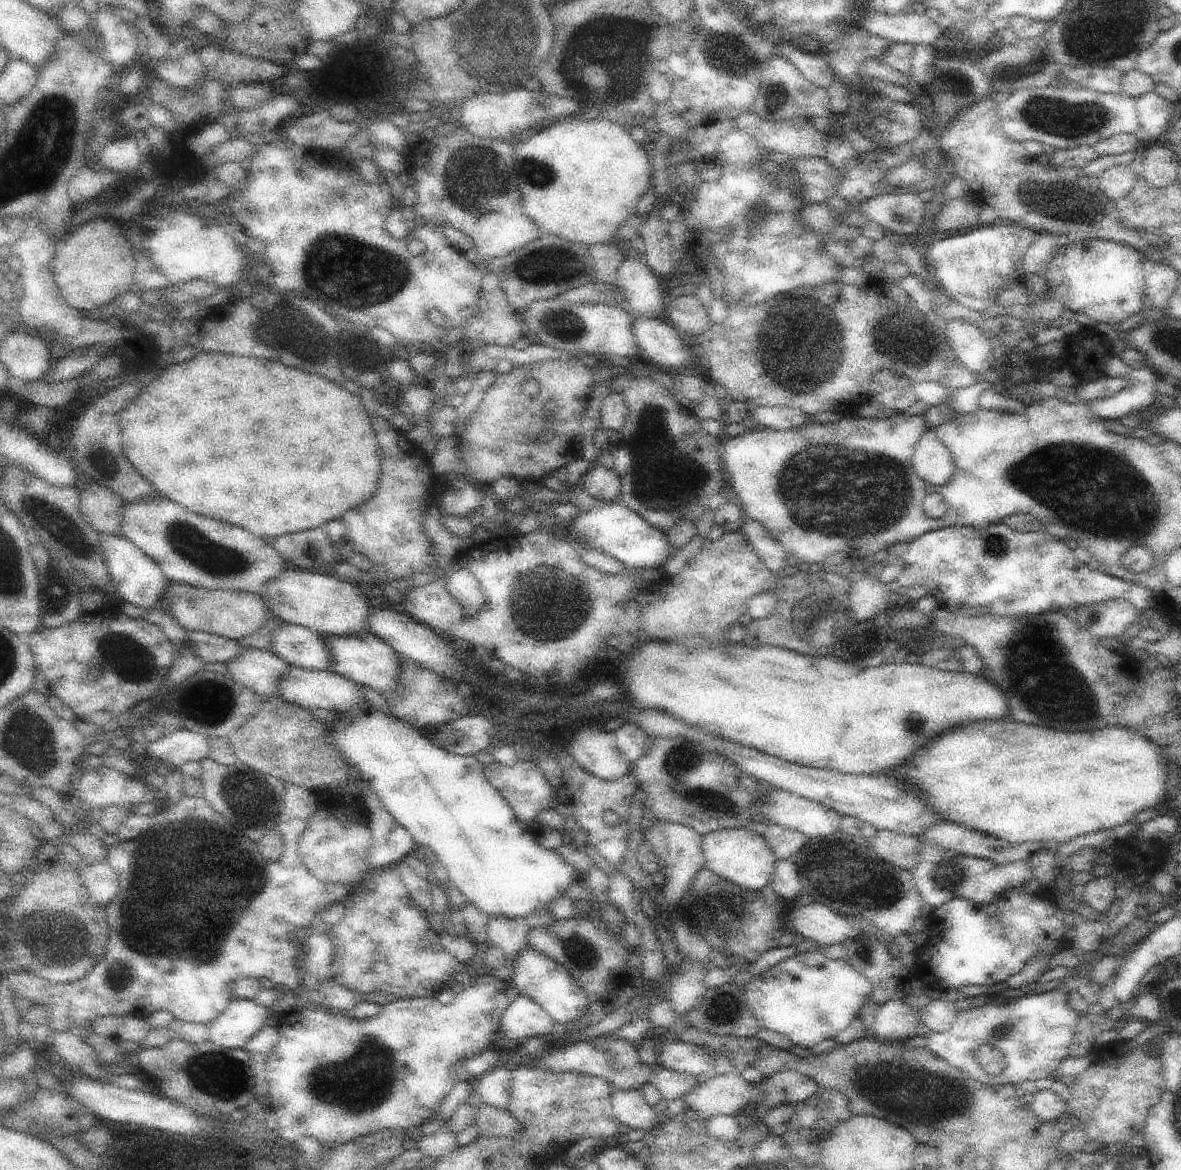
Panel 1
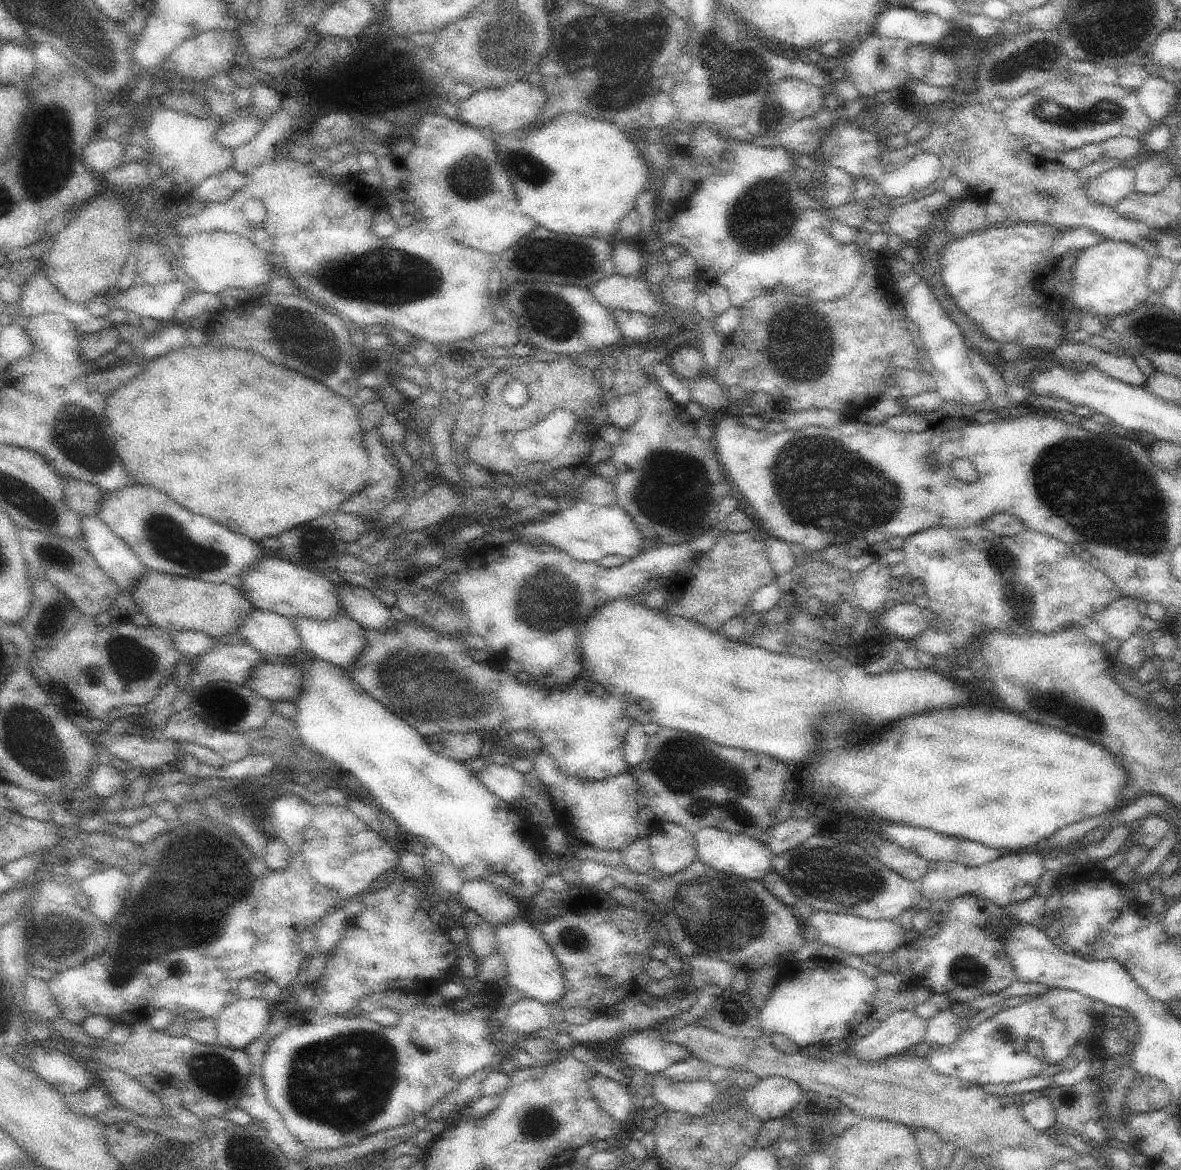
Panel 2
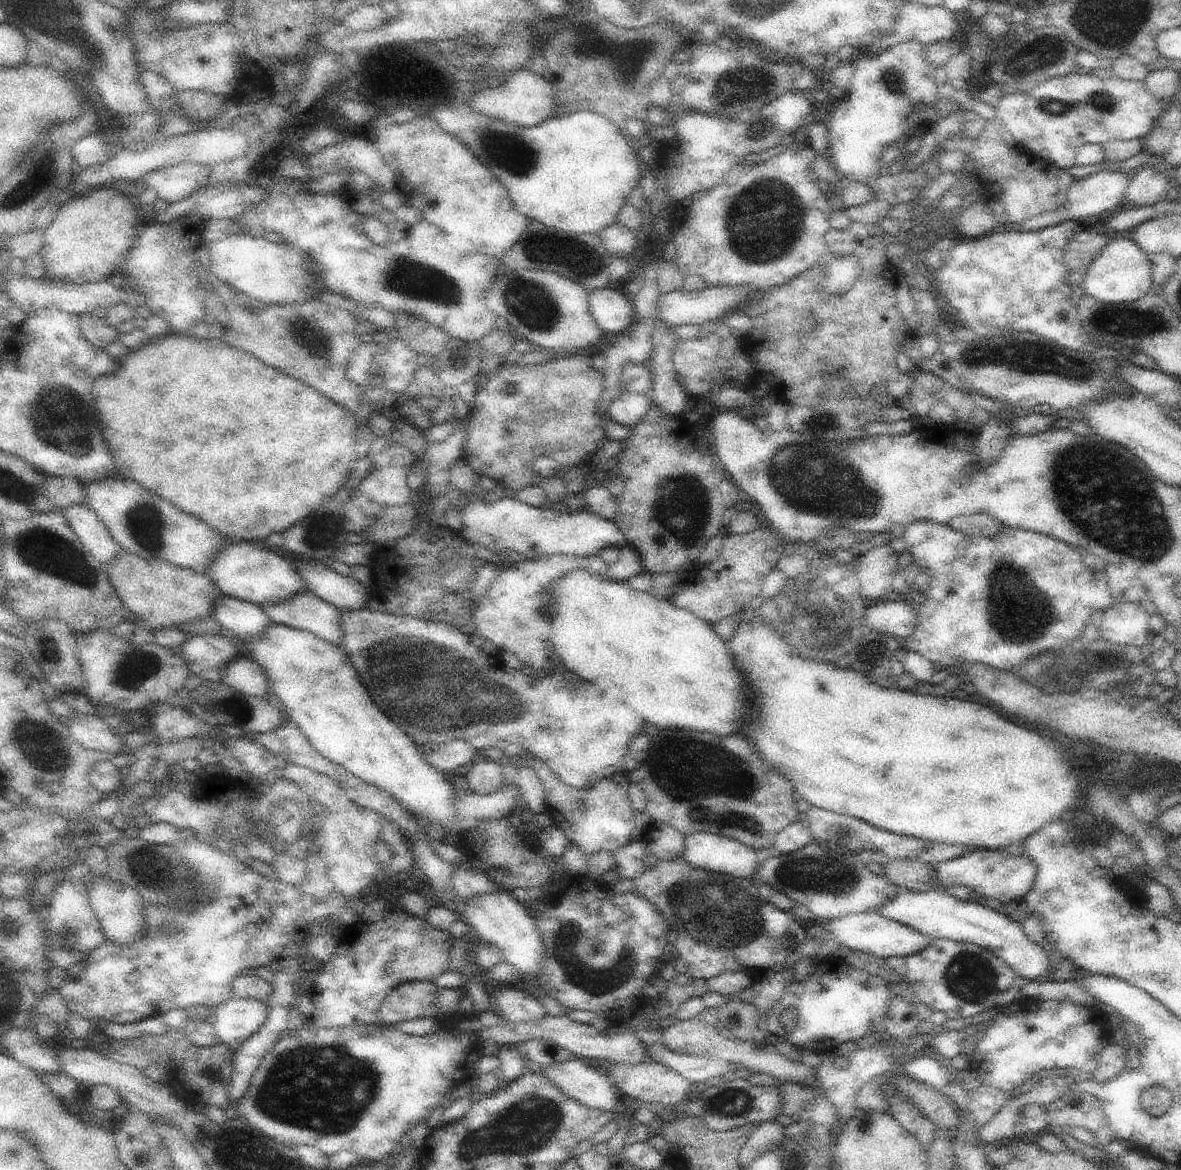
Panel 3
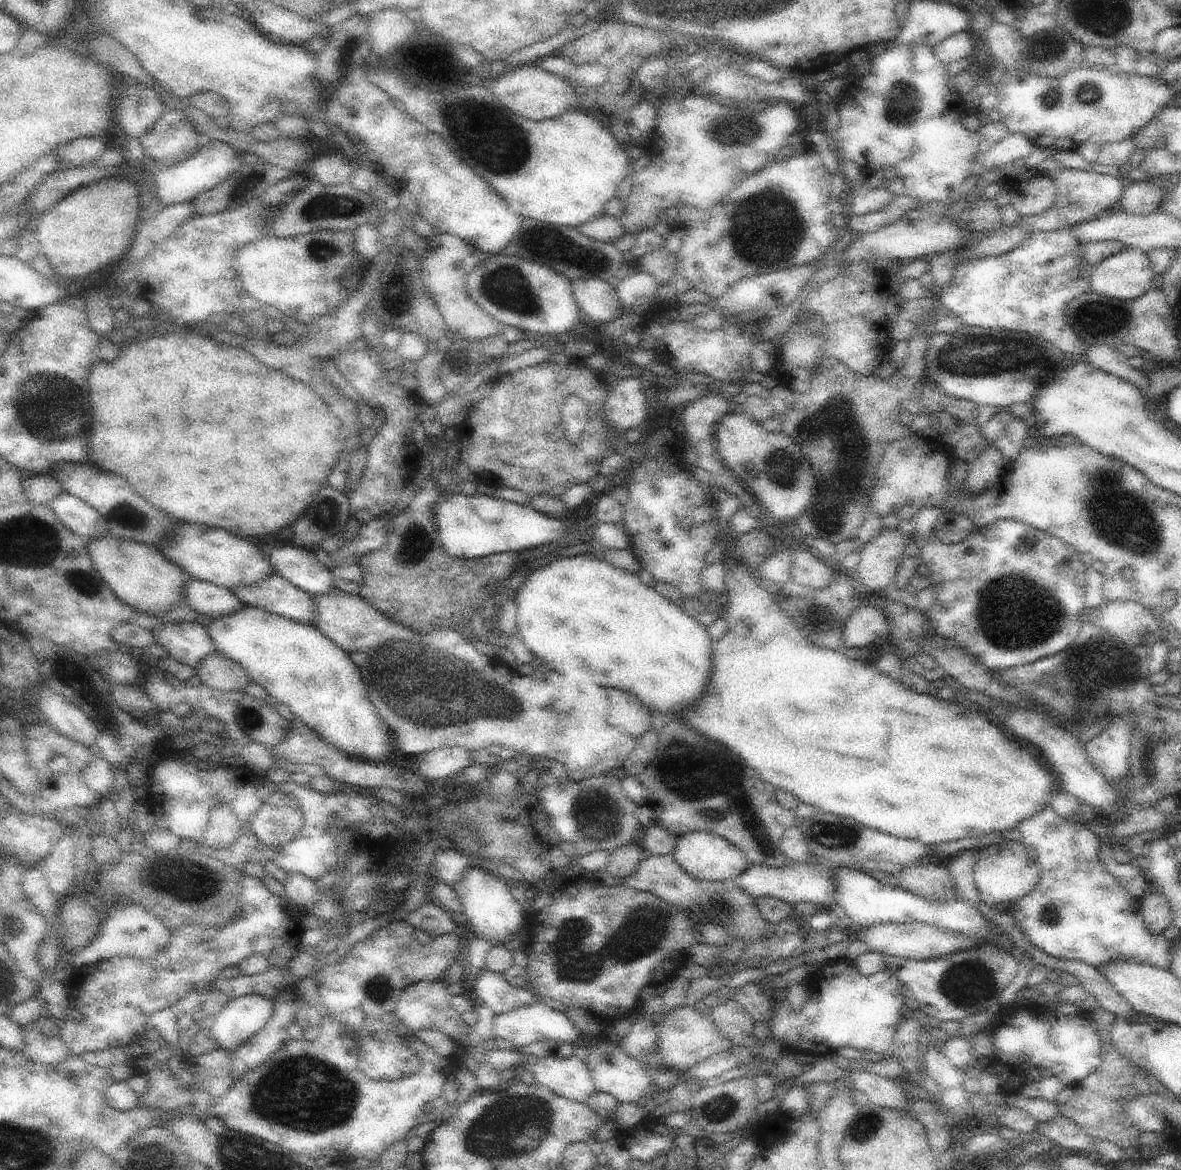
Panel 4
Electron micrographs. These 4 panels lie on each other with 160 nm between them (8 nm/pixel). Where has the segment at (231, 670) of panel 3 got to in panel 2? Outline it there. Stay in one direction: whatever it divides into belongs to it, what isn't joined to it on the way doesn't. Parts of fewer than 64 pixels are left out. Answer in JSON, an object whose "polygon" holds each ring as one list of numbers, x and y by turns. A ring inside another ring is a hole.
{"polygon":[[262,661,250,672,245,684,258,696,274,702,295,702,301,691,301,670,296,664,275,664]]}

